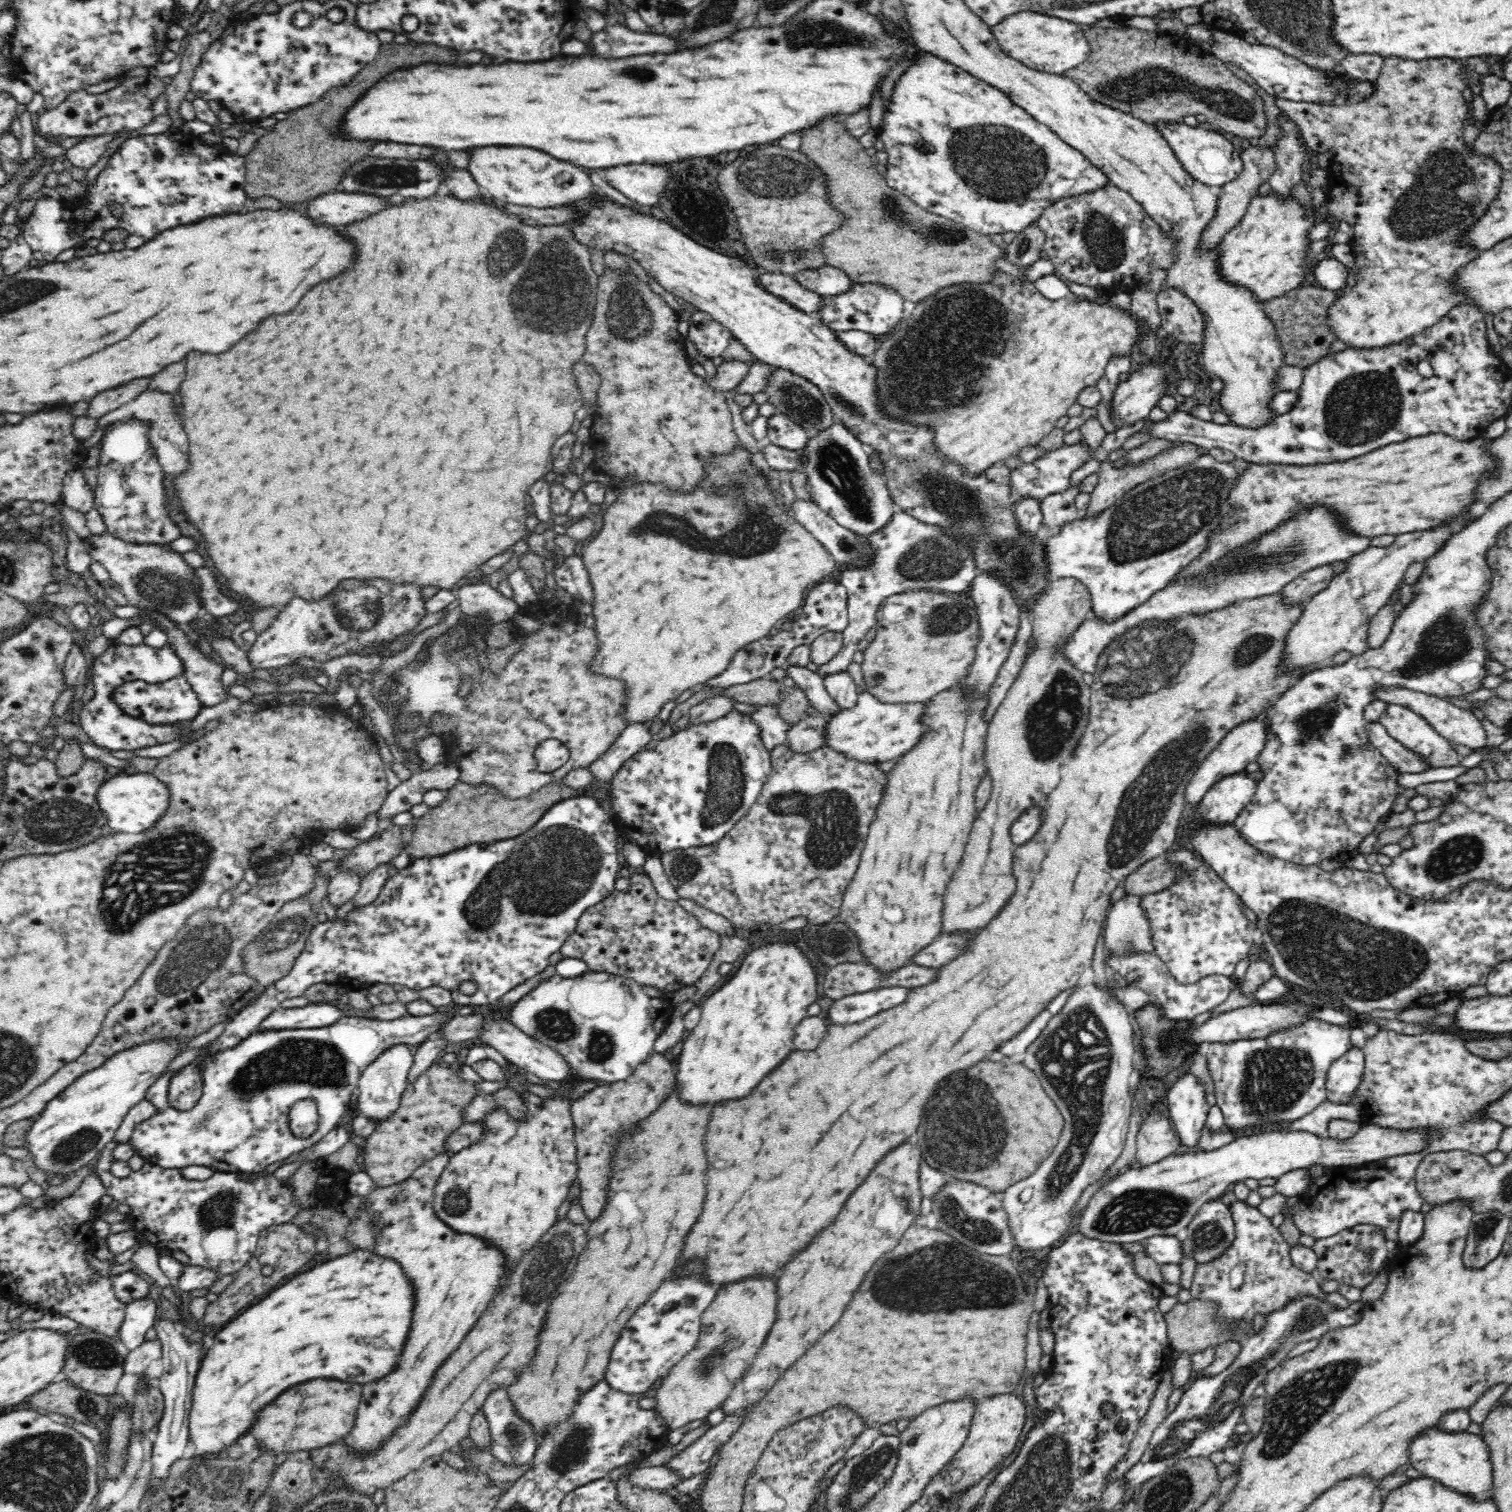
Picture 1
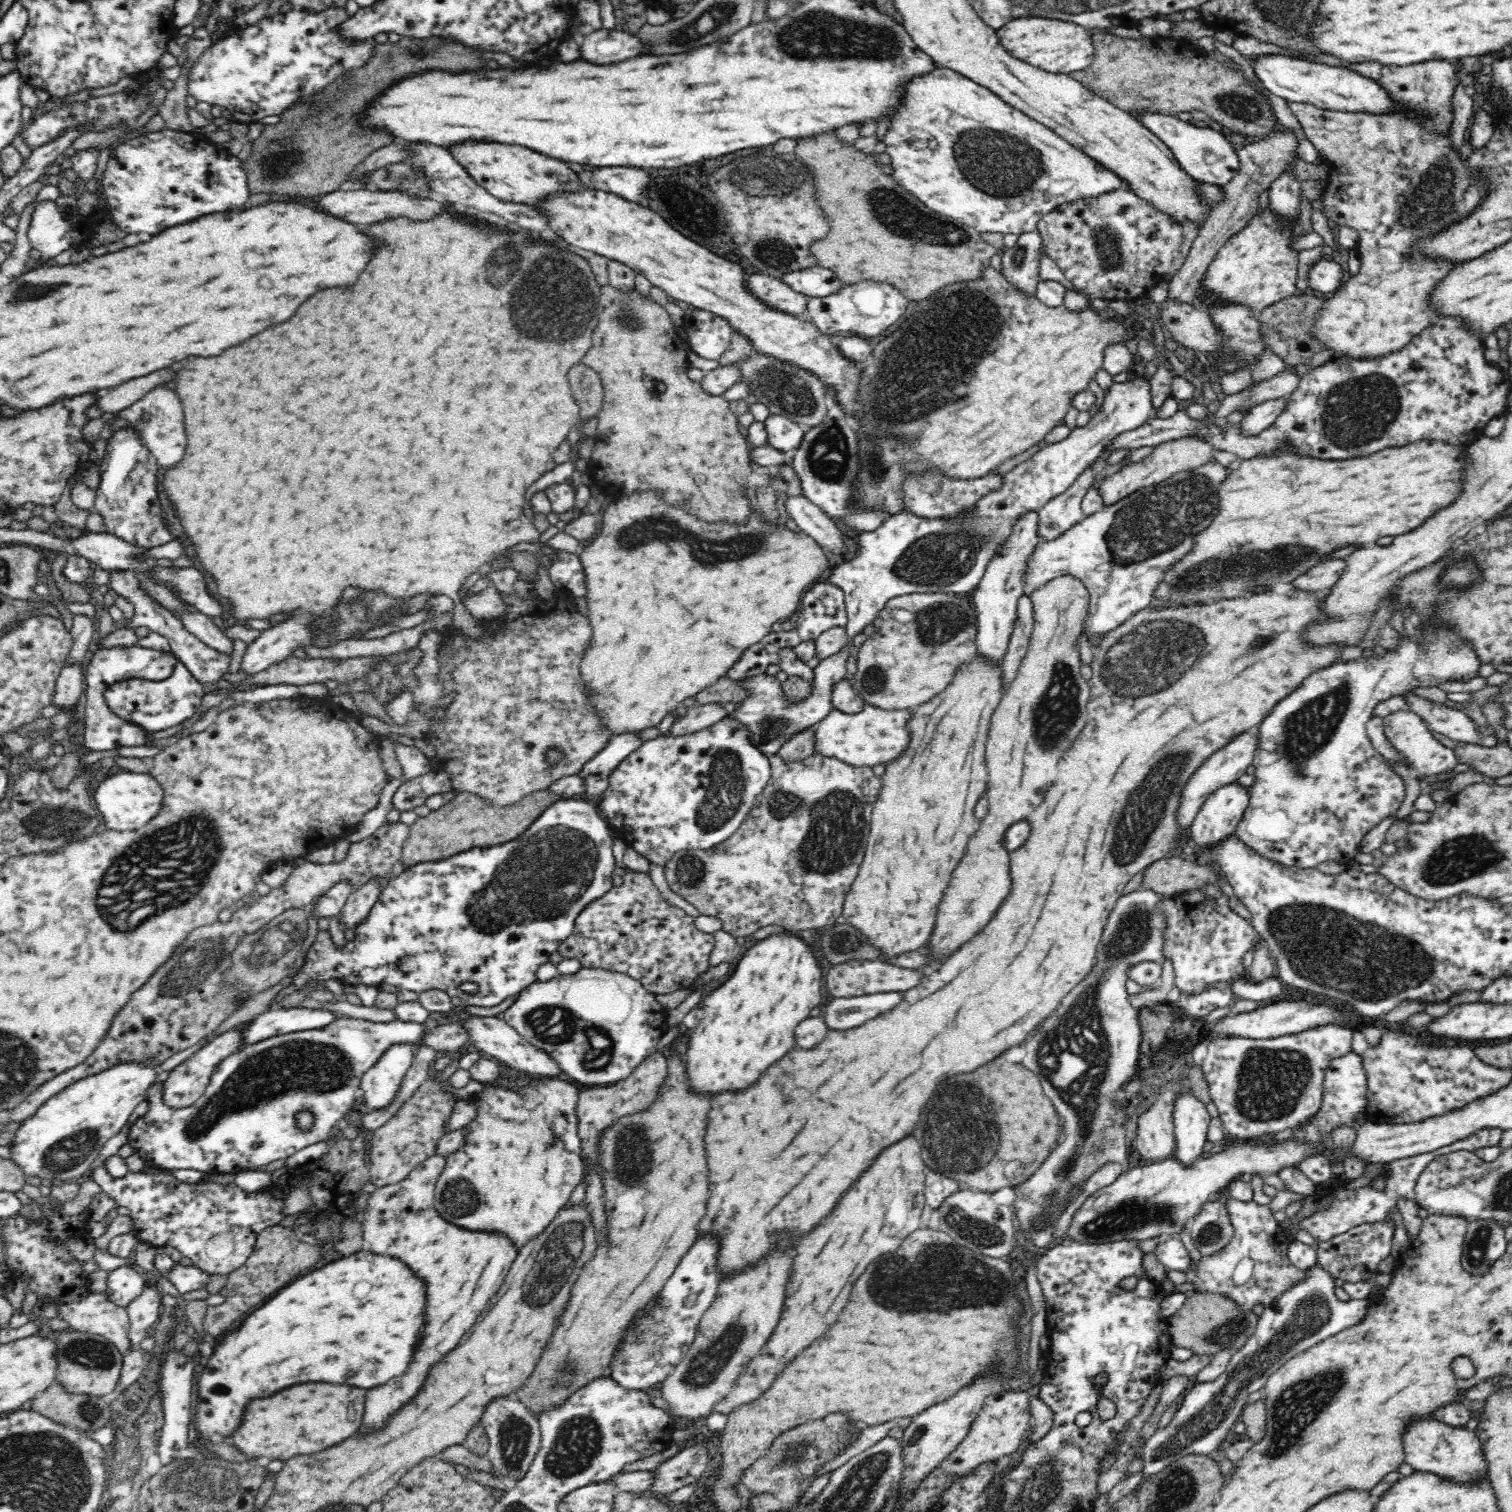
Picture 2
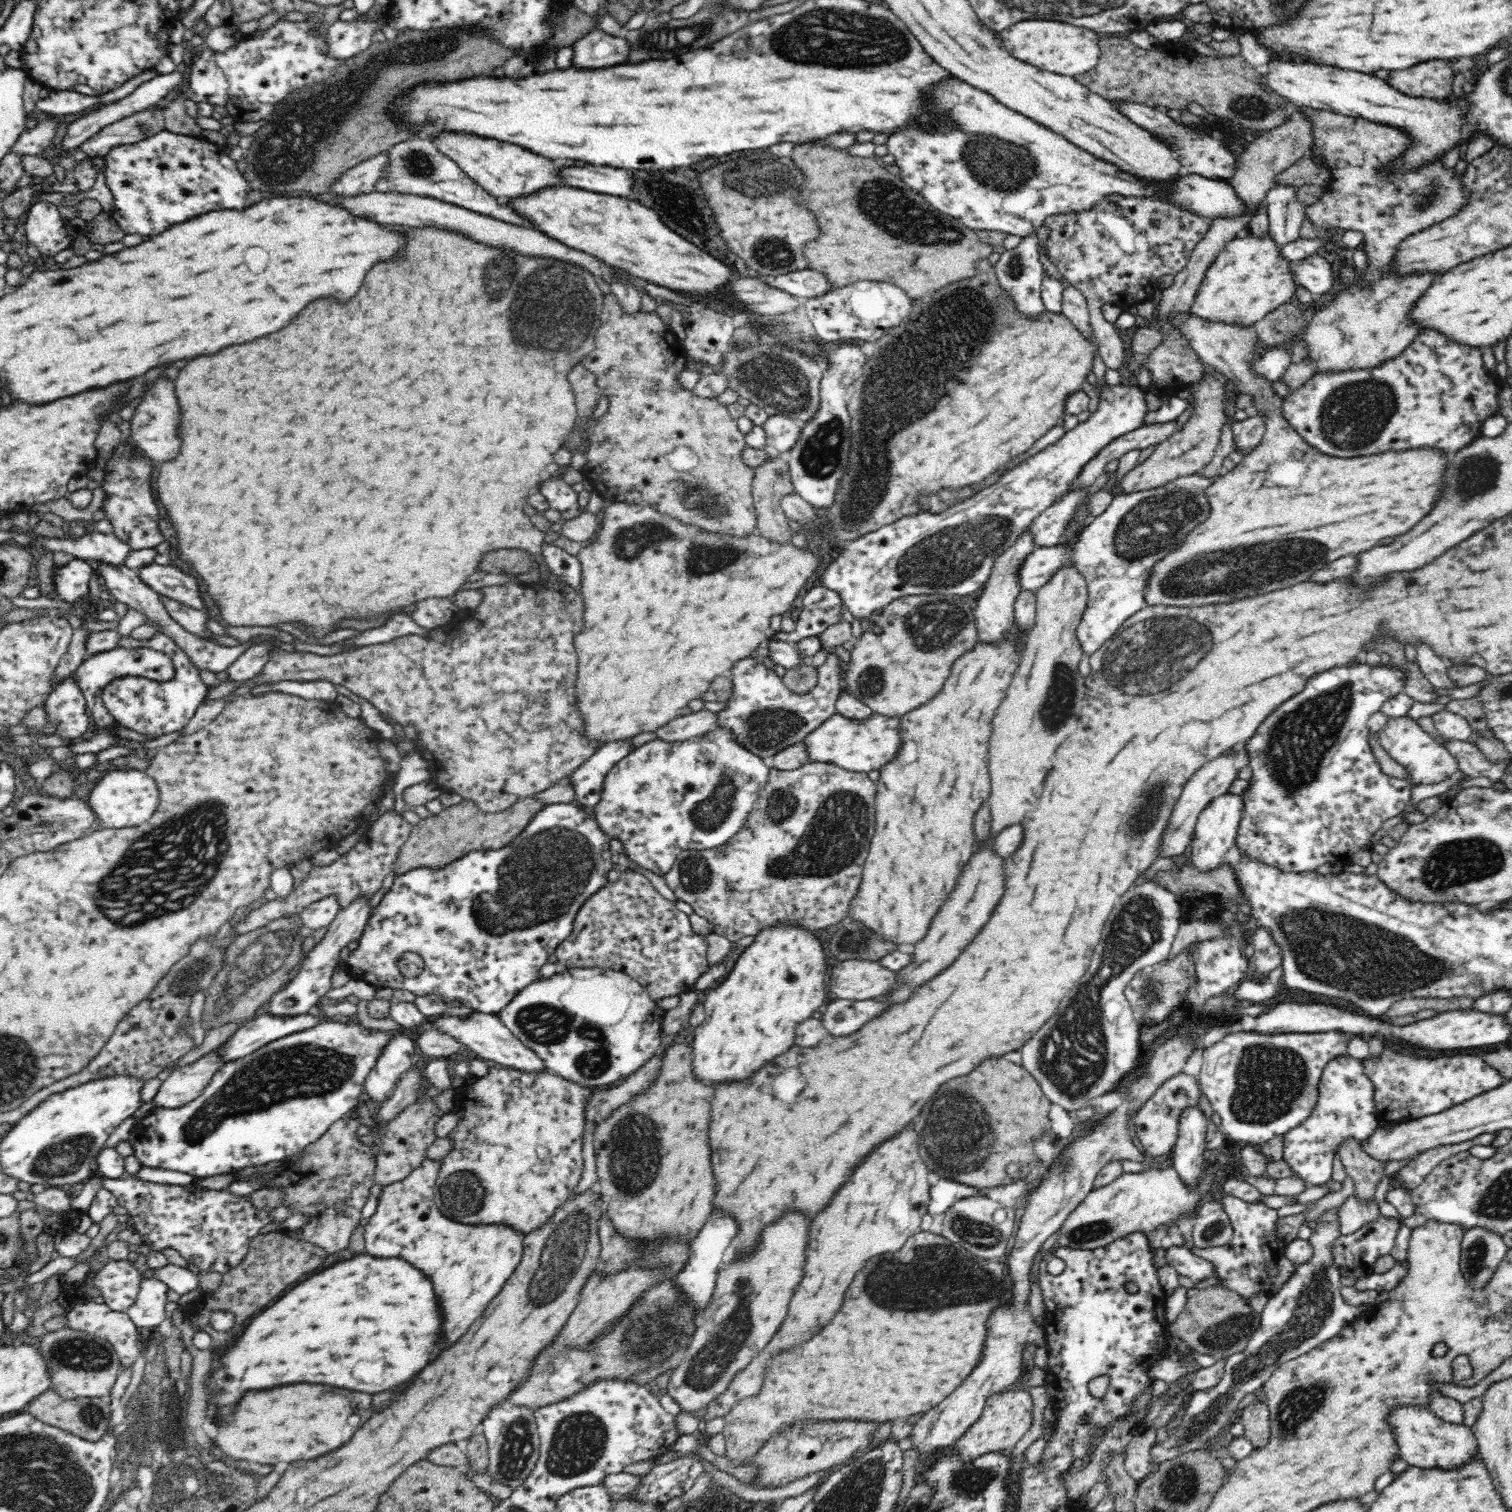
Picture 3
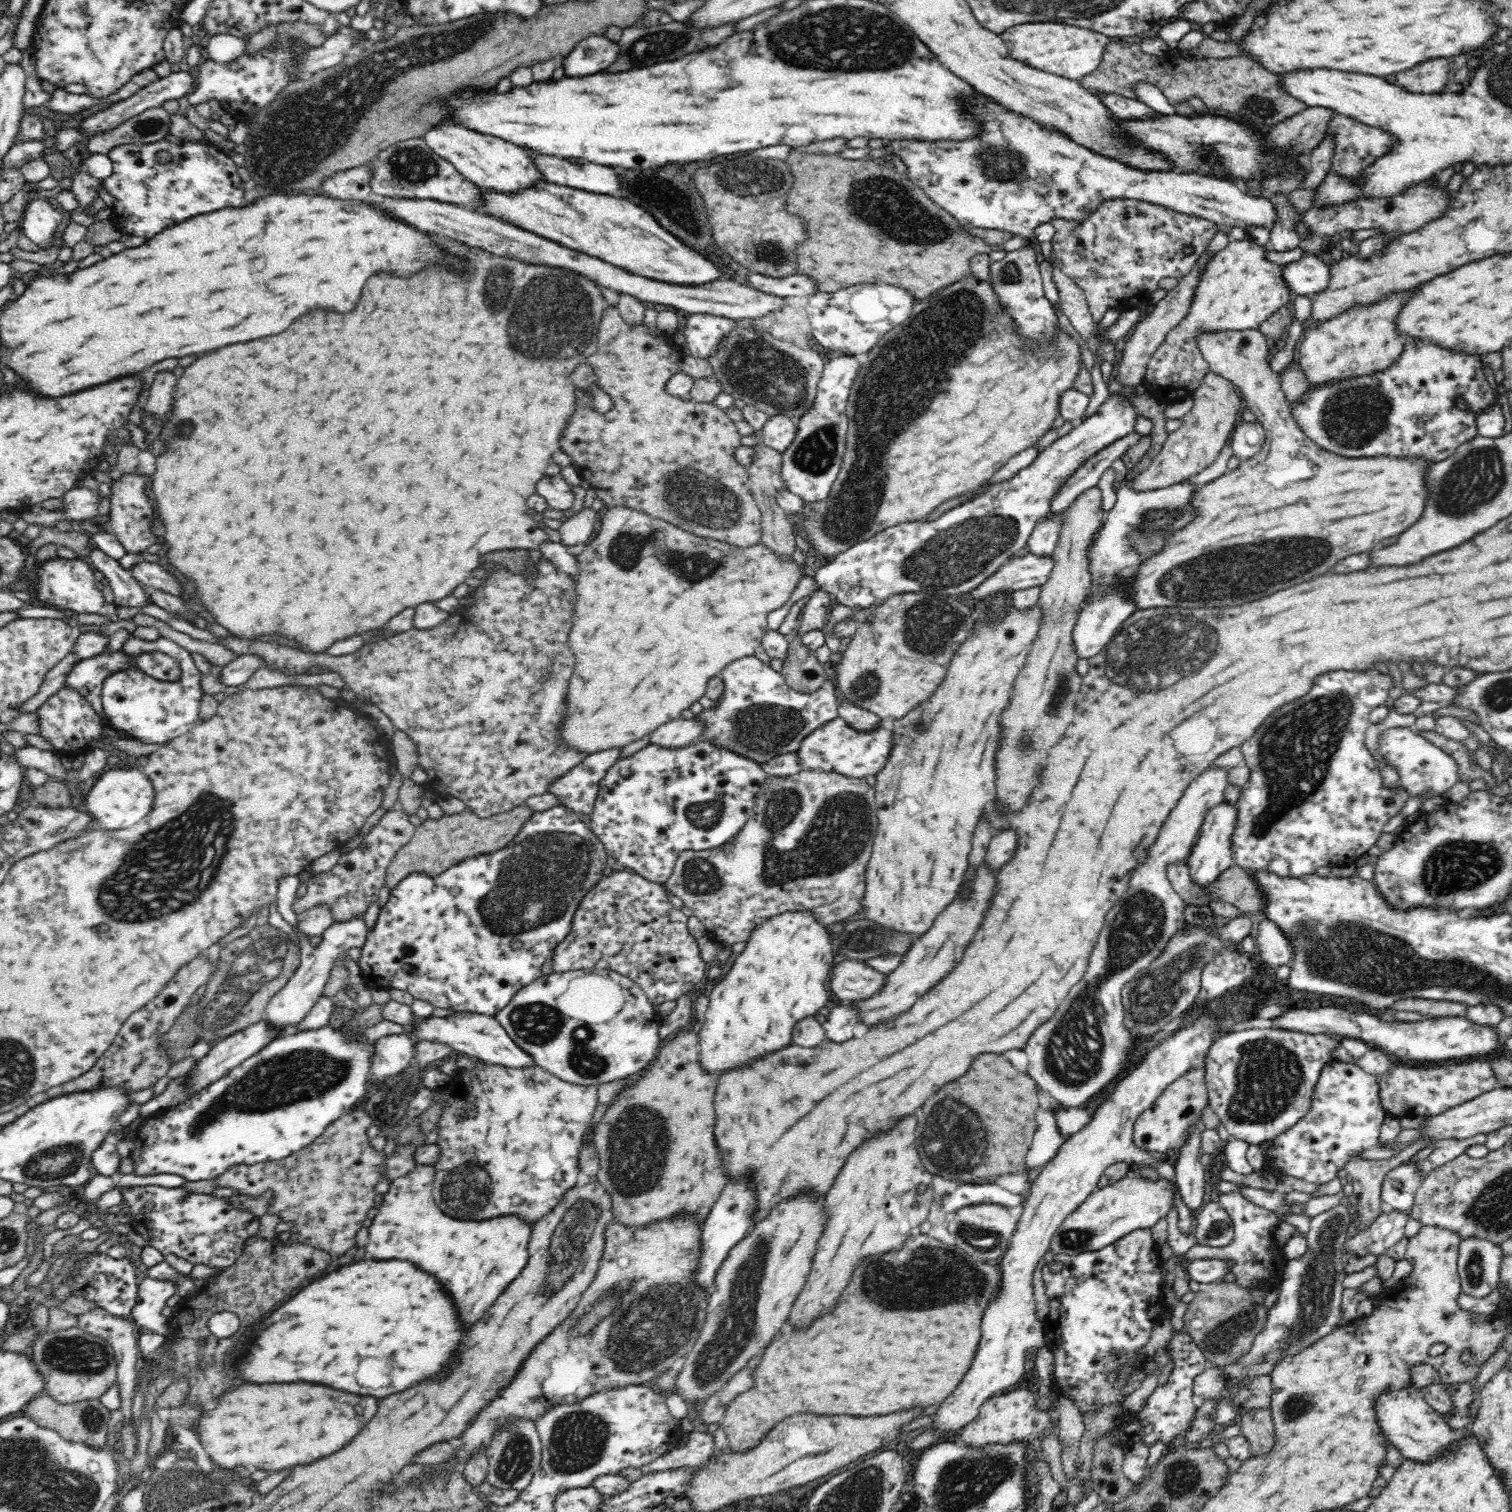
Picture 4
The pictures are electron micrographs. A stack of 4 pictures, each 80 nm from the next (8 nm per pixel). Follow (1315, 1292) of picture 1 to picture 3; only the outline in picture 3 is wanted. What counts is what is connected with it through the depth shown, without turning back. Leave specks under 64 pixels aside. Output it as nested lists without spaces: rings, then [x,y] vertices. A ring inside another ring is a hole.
[[[1230,1195],[1224,1196],[1221,1203],[1233,1226],[1232,1240],[1219,1247],[1200,1248],[1193,1244],[1190,1251],[1214,1264],[1215,1276],[1221,1285],[1240,1296],[1244,1298],[1250,1298],[1252,1294],[1273,1296],[1294,1272],[1294,1263],[1286,1257],[1284,1243],[1278,1239],[1276,1233],[1276,1222],[1280,1218],[1277,1210],[1264,1203],[1252,1204]]]

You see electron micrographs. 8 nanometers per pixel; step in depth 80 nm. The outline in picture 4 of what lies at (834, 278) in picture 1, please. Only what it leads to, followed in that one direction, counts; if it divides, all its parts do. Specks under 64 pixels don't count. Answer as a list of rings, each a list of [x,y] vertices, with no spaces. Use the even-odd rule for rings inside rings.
[[[749,271],[746,278],[750,288],[779,297],[811,296],[817,292],[816,285],[808,276],[794,274],[794,276],[777,279]]]

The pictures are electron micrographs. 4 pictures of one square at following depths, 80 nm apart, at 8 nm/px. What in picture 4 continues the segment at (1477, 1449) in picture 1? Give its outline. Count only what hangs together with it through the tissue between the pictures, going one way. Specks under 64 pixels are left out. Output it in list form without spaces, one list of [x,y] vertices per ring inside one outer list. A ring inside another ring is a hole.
[[[1414,1384],[1404,1389],[1383,1393],[1374,1403],[1375,1418],[1382,1434],[1398,1448],[1403,1459],[1416,1462],[1430,1460],[1440,1452],[1448,1450],[1452,1442],[1468,1435],[1452,1433],[1450,1426],[1428,1405],[1422,1390],[1414,1387]]]

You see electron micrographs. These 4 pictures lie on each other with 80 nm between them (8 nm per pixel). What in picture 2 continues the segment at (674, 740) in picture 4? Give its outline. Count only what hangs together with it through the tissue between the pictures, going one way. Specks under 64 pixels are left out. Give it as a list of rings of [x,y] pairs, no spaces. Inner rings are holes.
[[[720,703],[699,704],[697,707],[688,708],[685,716],[676,717],[664,735],[686,736],[720,722],[720,719],[725,719],[728,714]]]

